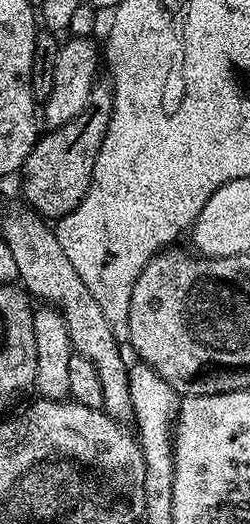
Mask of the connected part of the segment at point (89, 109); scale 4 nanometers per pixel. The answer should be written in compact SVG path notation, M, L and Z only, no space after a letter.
M102 84L95 85L90 103L68 124L47 129L28 152L28 160L22 165L22 194L25 205L47 220L63 218L84 200L92 180L92 168L100 152L100 144L108 132L110 113L114 103L113 93Z

